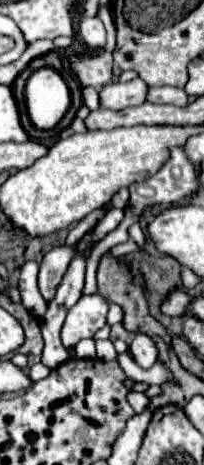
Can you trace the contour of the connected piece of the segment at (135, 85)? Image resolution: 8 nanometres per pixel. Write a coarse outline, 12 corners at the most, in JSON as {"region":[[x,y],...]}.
{"region":[[143,79],[99,89],[101,107],[121,111],[147,101]]}

